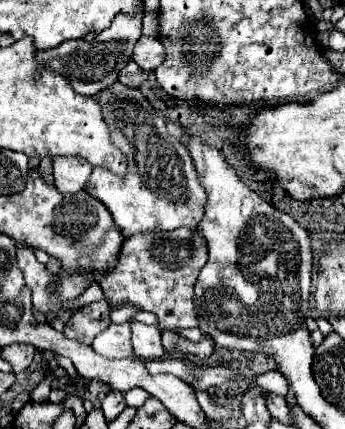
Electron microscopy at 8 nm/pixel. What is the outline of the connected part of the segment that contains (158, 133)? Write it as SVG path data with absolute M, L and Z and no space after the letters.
M119 82L111 84L111 88L103 88L103 92L97 94L97 100L103 108L111 142L127 158L127 174L119 178L107 168L93 168L93 174L85 184L87 194L107 206L123 236L135 232L175 230L181 226L195 228L203 216L207 194L199 184L187 148L169 134L165 118L157 114L137 88L127 88Z

